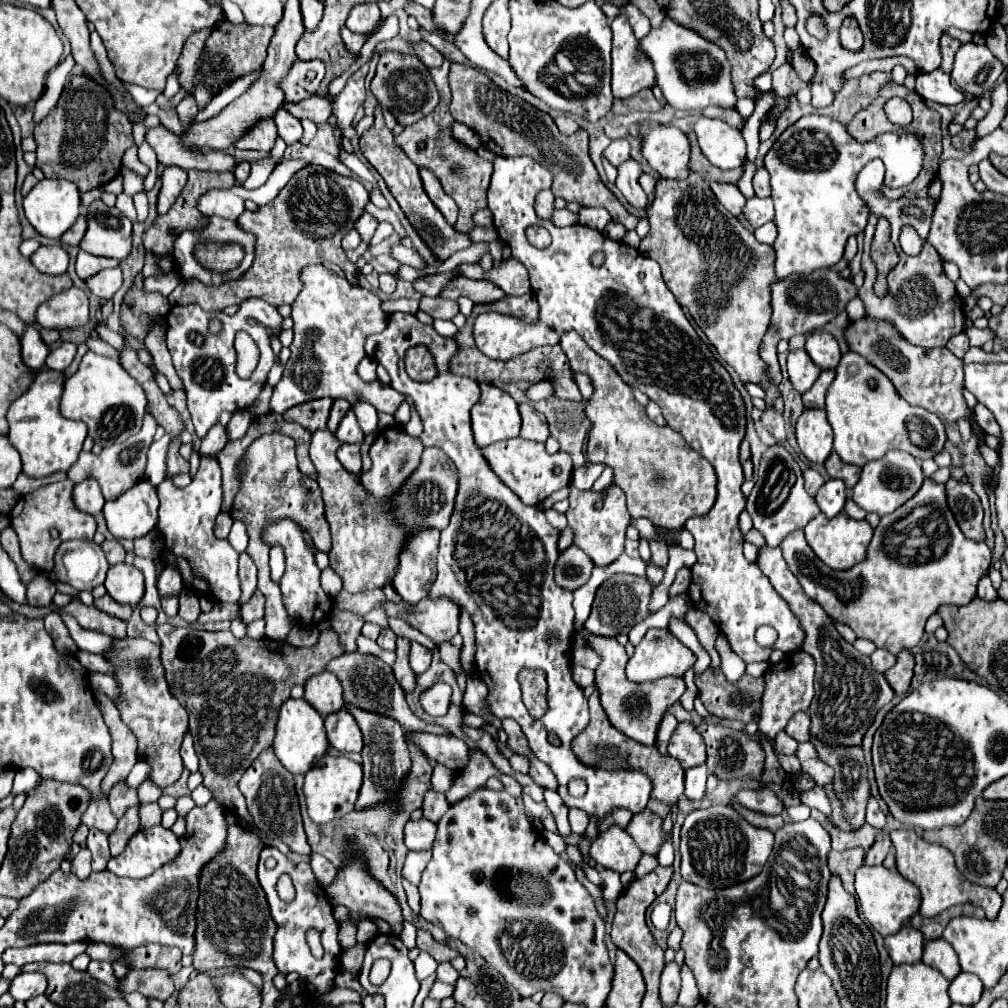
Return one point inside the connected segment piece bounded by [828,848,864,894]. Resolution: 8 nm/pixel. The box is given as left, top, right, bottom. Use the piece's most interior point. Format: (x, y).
(844, 864)

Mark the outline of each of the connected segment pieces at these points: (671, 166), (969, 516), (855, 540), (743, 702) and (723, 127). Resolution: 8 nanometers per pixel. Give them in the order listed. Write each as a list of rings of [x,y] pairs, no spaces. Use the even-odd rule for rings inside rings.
[[[644,122],[642,152],[662,178],[684,180],[690,172],[690,142],[678,128]]]
[[[948,480],[946,482],[948,492],[948,504],[956,516],[956,522],[966,538],[970,540],[984,540],[984,528],[982,528],[982,504],[972,486],[968,482]]]
[[[818,514],[816,518],[812,518],[812,522],[808,522],[808,526],[804,528],[804,534],[806,534],[808,546],[816,552],[816,556],[826,566],[836,570],[848,570],[854,564],[864,560],[866,548],[872,540],[872,526],[866,520],[854,520],[854,518],[848,518],[846,514],[838,514],[836,518],[826,518],[824,514]]]
[[[706,670],[702,676],[696,676],[696,686],[702,704],[710,714],[740,722],[758,720],[764,678],[752,678],[746,674],[738,684],[730,684],[722,672]]]
[[[700,116],[694,124],[698,144],[708,162],[720,170],[732,170],[742,166],[746,158],[746,144],[740,130],[728,126],[722,120]]]

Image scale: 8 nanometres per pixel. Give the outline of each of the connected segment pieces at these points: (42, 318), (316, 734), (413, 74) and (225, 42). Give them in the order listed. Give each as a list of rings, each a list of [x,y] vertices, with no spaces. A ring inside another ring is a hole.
[[[76,286],[60,292],[58,296],[50,298],[38,308],[38,324],[44,328],[56,328],[56,330],[72,330],[82,328],[90,322],[88,314],[88,296],[84,290],[78,290]]]
[[[288,698],[280,708],[280,716],[278,716],[278,724],[276,724],[276,738],[274,738],[272,748],[274,748],[276,758],[288,772],[306,774],[328,750],[322,716],[304,698],[300,698],[300,700]]]
[[[396,52],[380,54],[376,76],[370,82],[370,92],[376,96],[380,108],[392,112],[392,116],[404,128],[428,116],[438,104],[438,90],[432,78],[428,80],[428,68],[412,54],[396,54]]]
[[[228,20],[224,22],[218,22],[210,34],[210,38],[206,40],[206,46],[204,46],[204,54],[202,54],[202,62],[196,70],[196,86],[192,90],[192,96],[198,104],[200,110],[204,110],[204,106],[212,100],[212,88],[206,88],[202,84],[204,78],[214,78],[218,80],[222,86],[228,86],[232,84],[236,78],[248,74],[248,72],[254,72],[256,68],[260,68],[264,64],[264,58],[266,58],[266,48],[268,48],[268,42],[274,34],[274,28],[270,26],[250,26],[250,24],[232,24]],[[220,56],[222,58],[222,64],[218,68],[212,66],[214,58]]]

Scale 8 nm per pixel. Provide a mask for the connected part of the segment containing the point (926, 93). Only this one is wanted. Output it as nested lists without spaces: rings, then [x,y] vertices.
[[[934,70],[930,74],[918,74],[914,90],[924,100],[940,102],[946,106],[956,106],[956,104],[962,104],[966,100],[964,94],[950,84],[950,76],[944,74],[942,70]]]

